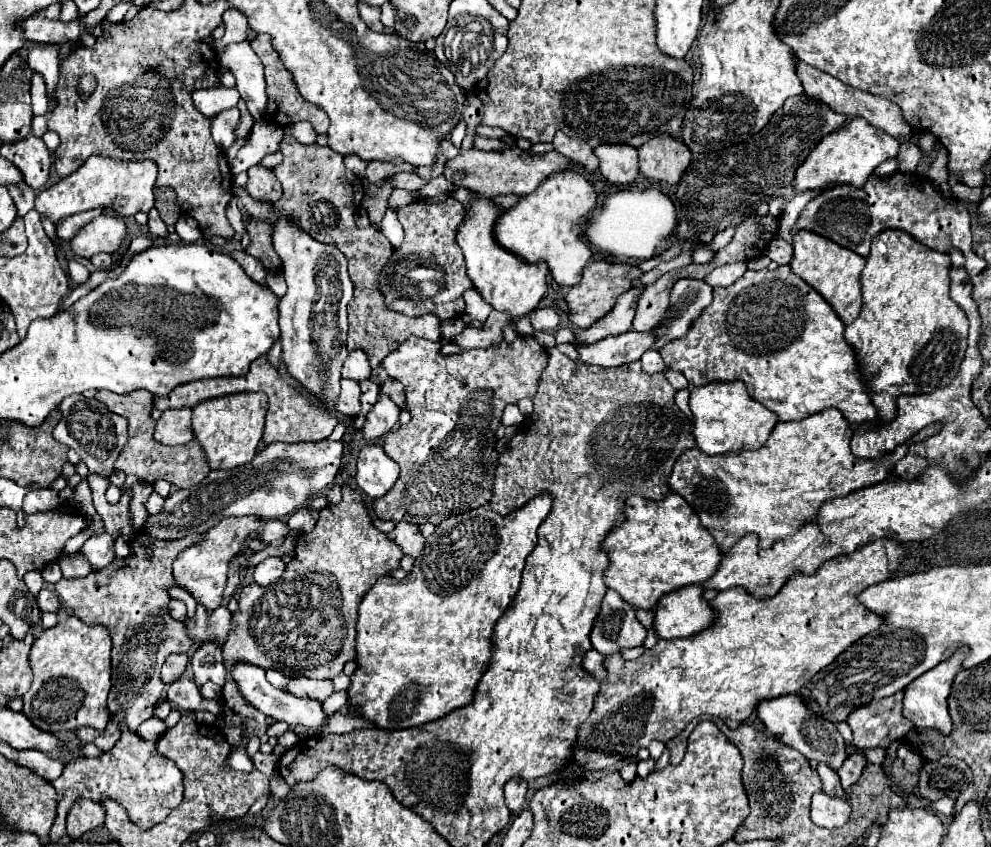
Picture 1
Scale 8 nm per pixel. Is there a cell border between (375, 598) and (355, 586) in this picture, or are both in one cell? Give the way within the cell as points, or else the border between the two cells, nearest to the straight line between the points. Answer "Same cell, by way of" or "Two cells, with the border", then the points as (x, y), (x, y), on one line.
Two cells, with the border (355, 661), (356, 623), (359, 617), (358, 607), (364, 595), (374, 586), (374, 583), (379, 578), (386, 575), (391, 576)

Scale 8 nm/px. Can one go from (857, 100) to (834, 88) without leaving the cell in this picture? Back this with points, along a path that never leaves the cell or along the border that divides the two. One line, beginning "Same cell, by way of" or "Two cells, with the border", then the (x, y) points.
Same cell, by way of (844, 96)

